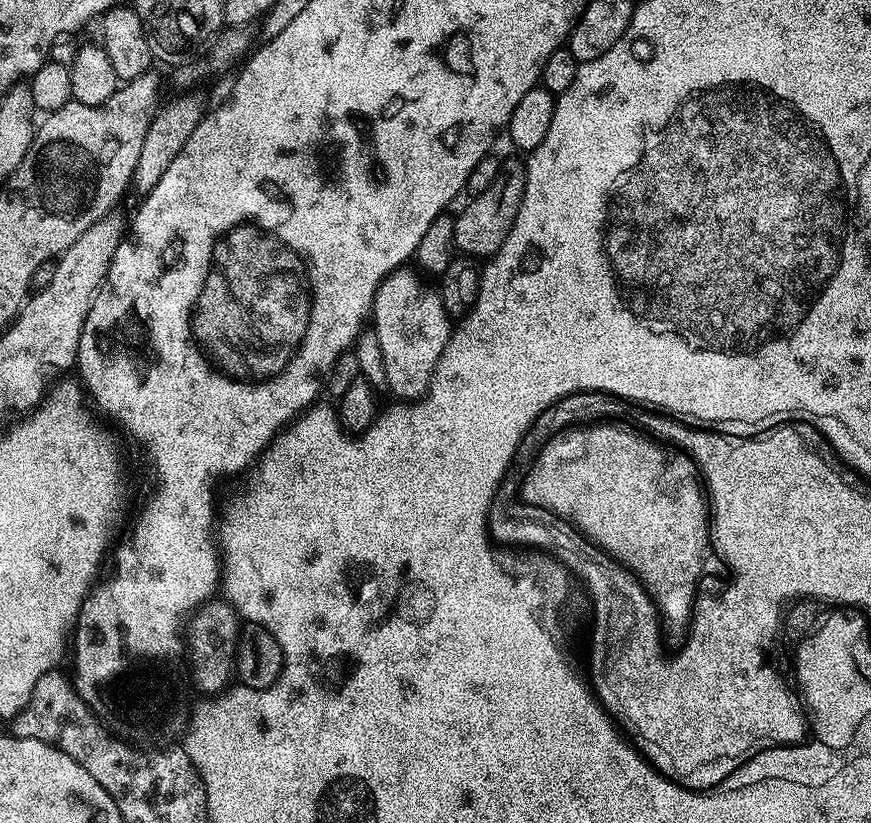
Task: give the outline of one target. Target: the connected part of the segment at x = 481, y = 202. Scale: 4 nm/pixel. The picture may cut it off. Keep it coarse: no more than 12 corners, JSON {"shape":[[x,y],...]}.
{"shape":[[512,160],[454,220],[455,247],[491,258],[526,190]]}

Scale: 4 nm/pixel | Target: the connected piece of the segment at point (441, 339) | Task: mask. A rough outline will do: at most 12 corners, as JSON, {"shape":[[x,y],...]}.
{"shape":[[415,271],[380,285],[371,323],[387,391],[427,397],[454,328]]}

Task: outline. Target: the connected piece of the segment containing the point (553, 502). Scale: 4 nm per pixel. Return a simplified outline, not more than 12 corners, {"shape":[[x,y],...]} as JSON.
{"shape":[[573,426],[520,496],[689,623],[710,504],[687,452]]}

